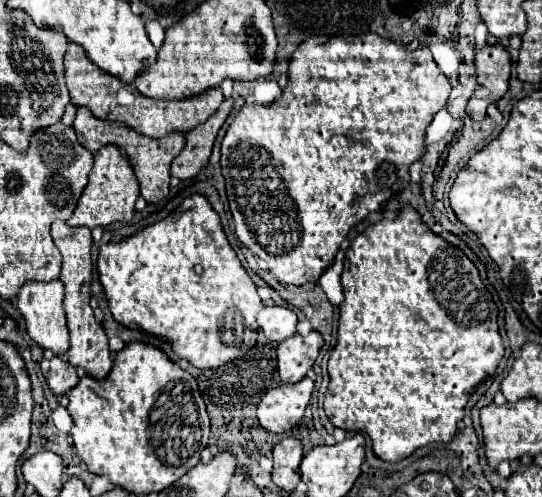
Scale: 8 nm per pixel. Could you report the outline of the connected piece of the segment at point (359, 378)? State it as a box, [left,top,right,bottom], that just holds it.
[324,205,504,463]

